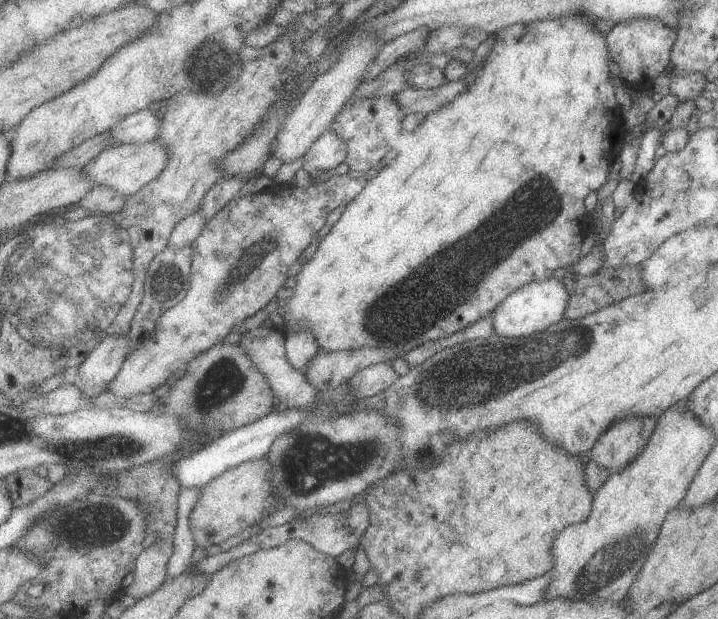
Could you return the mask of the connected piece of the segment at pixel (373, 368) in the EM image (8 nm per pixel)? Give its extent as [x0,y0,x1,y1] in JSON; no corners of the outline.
[353,362,401,398]

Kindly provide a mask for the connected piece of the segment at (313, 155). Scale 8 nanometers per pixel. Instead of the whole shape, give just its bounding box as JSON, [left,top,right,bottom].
[303,130,349,176]

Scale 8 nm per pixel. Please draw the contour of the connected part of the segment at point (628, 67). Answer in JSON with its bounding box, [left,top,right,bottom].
[605,18,676,88]

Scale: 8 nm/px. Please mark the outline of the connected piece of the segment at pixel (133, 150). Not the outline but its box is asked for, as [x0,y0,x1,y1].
[83,140,171,196]

